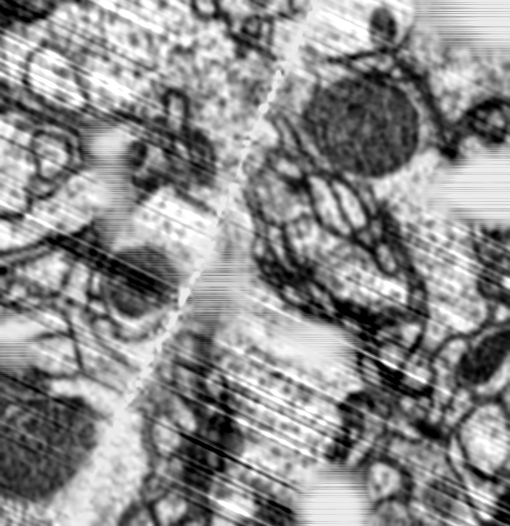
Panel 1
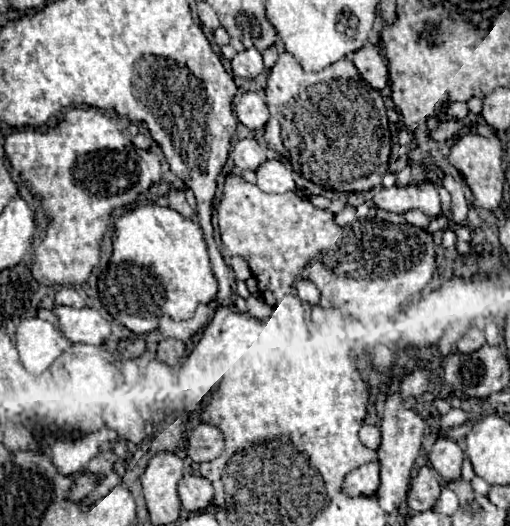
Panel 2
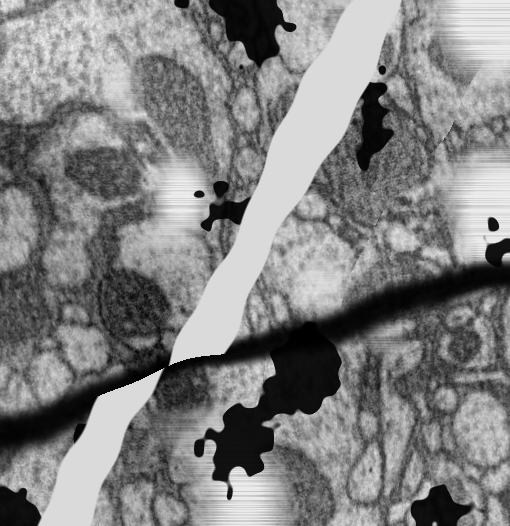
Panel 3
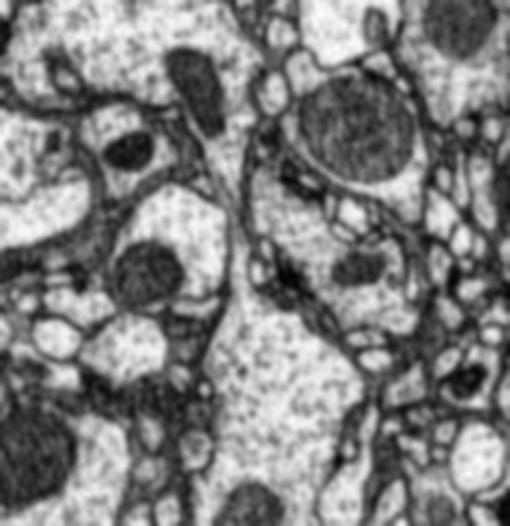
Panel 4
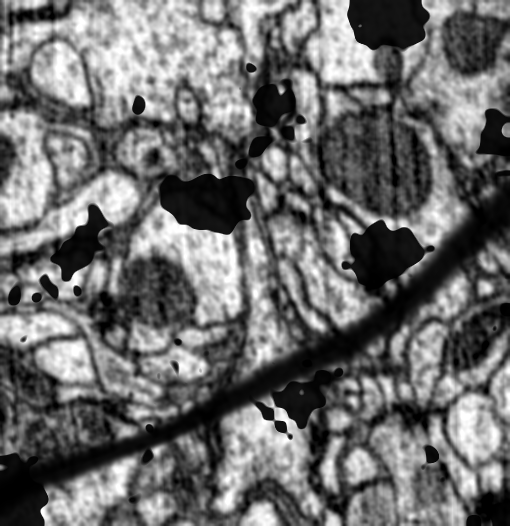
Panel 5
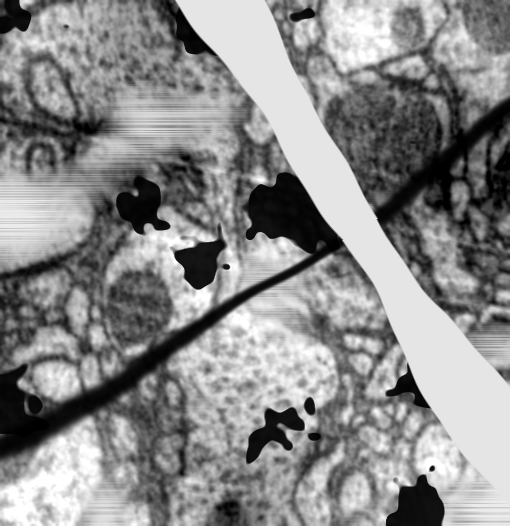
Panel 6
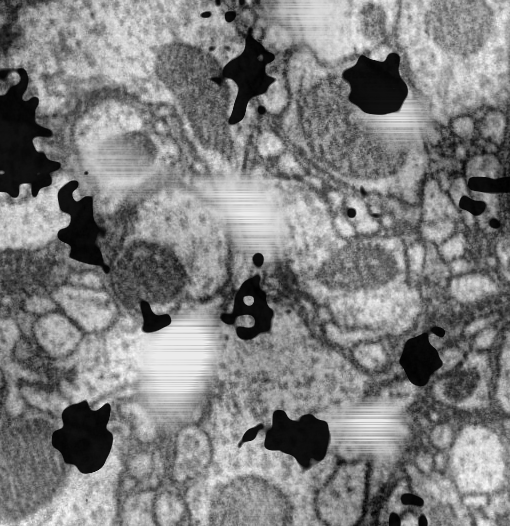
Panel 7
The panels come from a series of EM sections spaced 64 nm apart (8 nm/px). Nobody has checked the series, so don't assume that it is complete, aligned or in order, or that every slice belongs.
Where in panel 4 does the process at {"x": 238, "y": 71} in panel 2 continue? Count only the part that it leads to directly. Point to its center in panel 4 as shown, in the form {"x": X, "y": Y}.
{"x": 281, "y": 36}

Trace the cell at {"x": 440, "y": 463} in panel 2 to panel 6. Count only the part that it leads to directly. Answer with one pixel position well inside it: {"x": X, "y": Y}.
{"x": 383, "y": 443}

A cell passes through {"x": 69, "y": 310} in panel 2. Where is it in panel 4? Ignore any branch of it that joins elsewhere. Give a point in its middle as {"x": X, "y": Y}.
{"x": 87, "y": 310}

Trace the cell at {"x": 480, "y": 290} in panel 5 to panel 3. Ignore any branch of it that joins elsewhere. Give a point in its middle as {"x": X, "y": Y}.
{"x": 486, "y": 307}

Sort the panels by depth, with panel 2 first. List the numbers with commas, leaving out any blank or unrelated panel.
2, 3, 7, 4, 6, 1, 5

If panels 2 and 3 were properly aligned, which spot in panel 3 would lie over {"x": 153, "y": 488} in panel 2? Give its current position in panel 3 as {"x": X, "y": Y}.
{"x": 130, "y": 501}

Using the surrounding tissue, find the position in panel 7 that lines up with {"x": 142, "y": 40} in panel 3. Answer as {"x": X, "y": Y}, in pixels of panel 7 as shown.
{"x": 165, "y": 25}

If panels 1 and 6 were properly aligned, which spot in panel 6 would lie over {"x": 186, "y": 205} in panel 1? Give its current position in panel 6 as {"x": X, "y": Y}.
{"x": 185, "y": 223}

